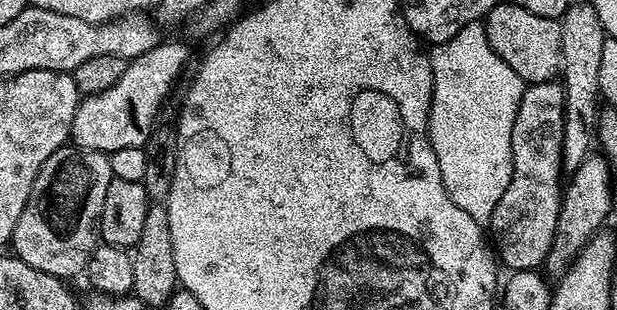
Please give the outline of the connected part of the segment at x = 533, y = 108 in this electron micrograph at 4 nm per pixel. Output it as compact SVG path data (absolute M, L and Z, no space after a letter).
M558 80L542 81L536 85L528 84L521 95L521 103L517 107L517 119L513 119L513 175L509 179L509 187L505 187L505 195L501 195L497 207L493 207L493 215L489 222L489 241L493 246L494 252L497 254L497 261L504 270L520 273L526 269L538 270L544 264L549 255L549 251L555 242L555 233L559 229L557 227L557 219L559 218L559 208L563 202L563 190L565 170L563 160L561 159L561 139L565 131L565 91L562 84Z

